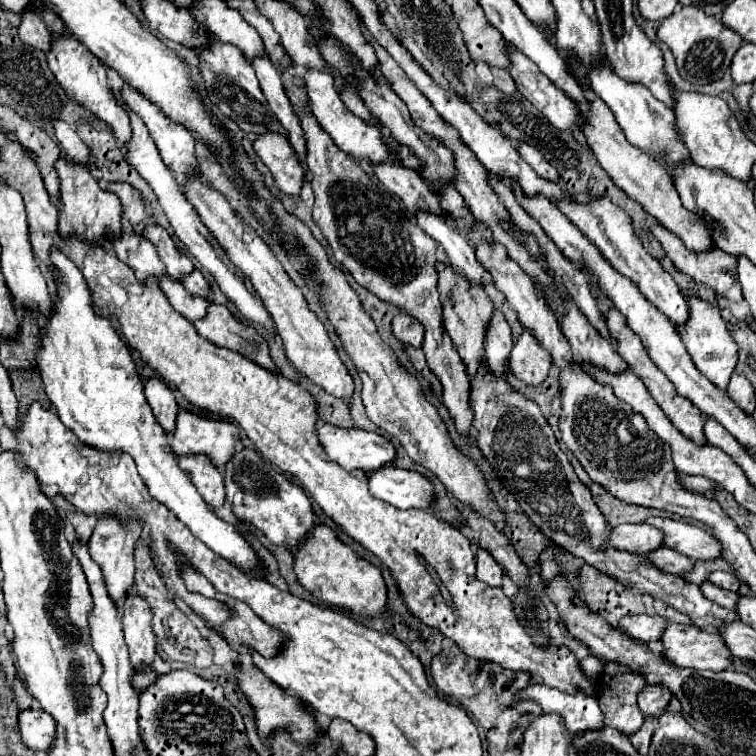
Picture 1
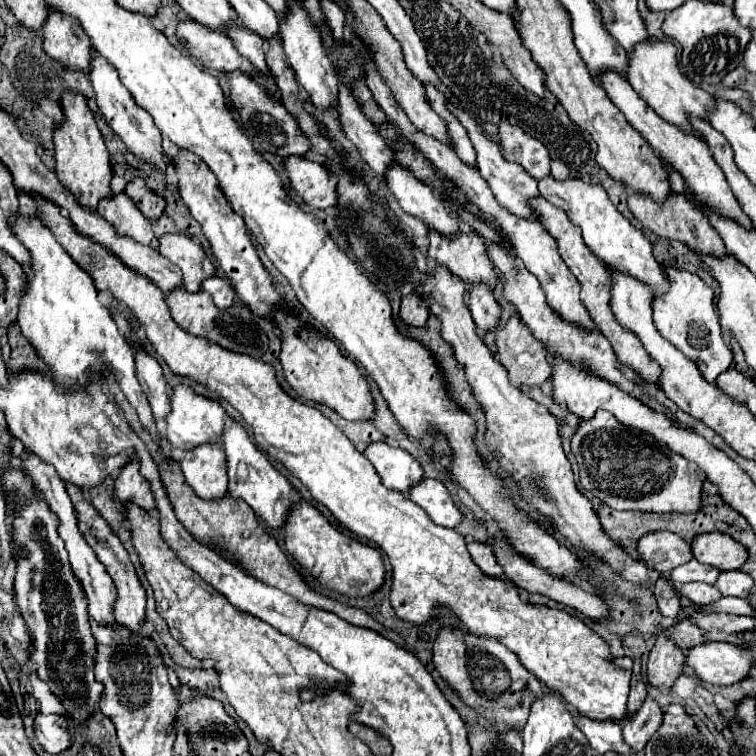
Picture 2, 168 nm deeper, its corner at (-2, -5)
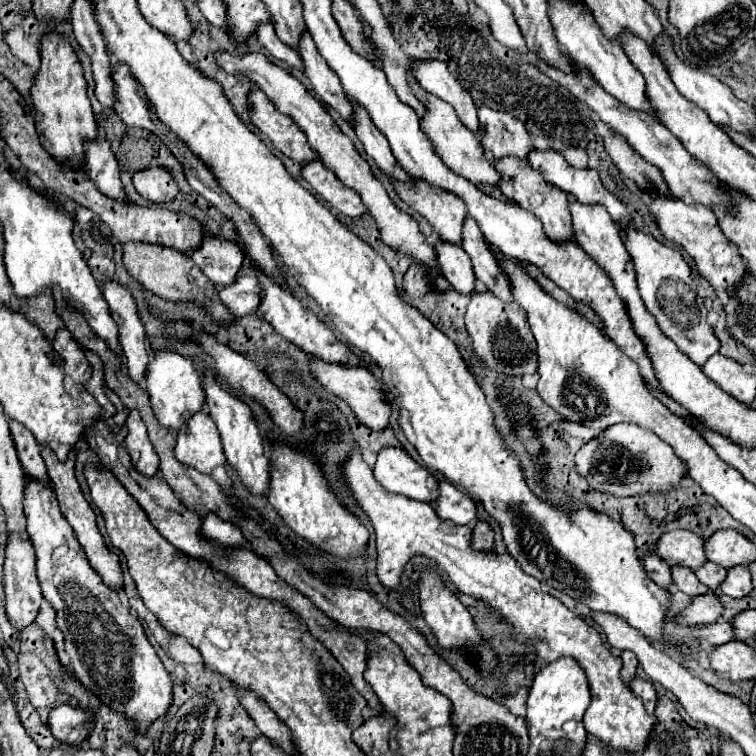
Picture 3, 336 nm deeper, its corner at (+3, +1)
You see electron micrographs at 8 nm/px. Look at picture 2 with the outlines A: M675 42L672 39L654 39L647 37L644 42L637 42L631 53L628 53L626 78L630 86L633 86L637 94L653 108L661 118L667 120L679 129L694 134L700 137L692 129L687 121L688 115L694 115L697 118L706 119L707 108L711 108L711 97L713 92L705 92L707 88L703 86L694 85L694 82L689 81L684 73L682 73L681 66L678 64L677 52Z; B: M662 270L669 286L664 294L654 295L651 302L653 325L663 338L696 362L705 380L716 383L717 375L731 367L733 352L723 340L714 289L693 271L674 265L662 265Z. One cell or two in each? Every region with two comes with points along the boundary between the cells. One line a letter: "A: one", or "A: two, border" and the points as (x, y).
A: one
B: one

